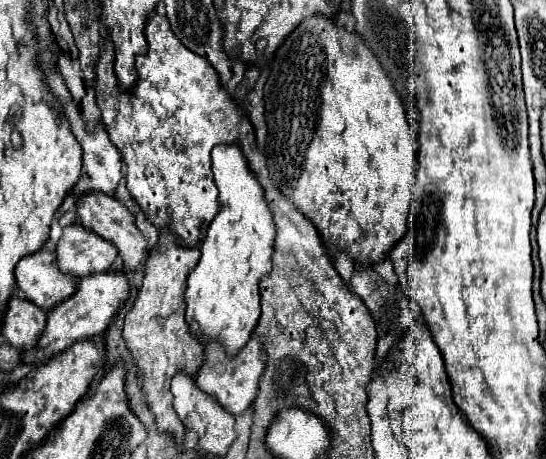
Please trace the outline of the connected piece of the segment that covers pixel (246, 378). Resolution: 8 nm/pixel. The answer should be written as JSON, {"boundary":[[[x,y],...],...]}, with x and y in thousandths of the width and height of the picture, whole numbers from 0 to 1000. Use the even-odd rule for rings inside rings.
{"boundary":[[[465,728],[454,749],[447,758],[440,758],[440,767],[432,776],[418,776],[418,767],[410,767],[410,758],[403,758],[403,749],[377,749],[374,763],[374,793],[366,797],[366,810],[359,819],[359,837],[399,867],[399,876],[425,898],[429,906],[443,902],[469,867],[473,854],[473,832],[476,819],[484,810],[487,793],[484,793],[484,749],[476,749],[476,736]]]}

